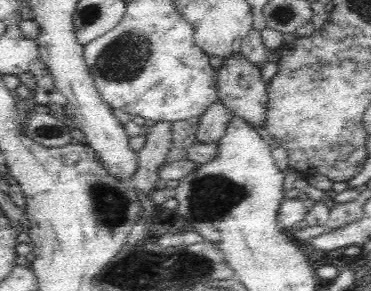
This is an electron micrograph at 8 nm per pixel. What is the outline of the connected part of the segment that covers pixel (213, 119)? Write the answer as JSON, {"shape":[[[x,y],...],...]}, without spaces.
{"shape":[[[221,102],[214,103],[200,118],[195,135],[198,143],[217,142],[226,131],[232,113]]]}

